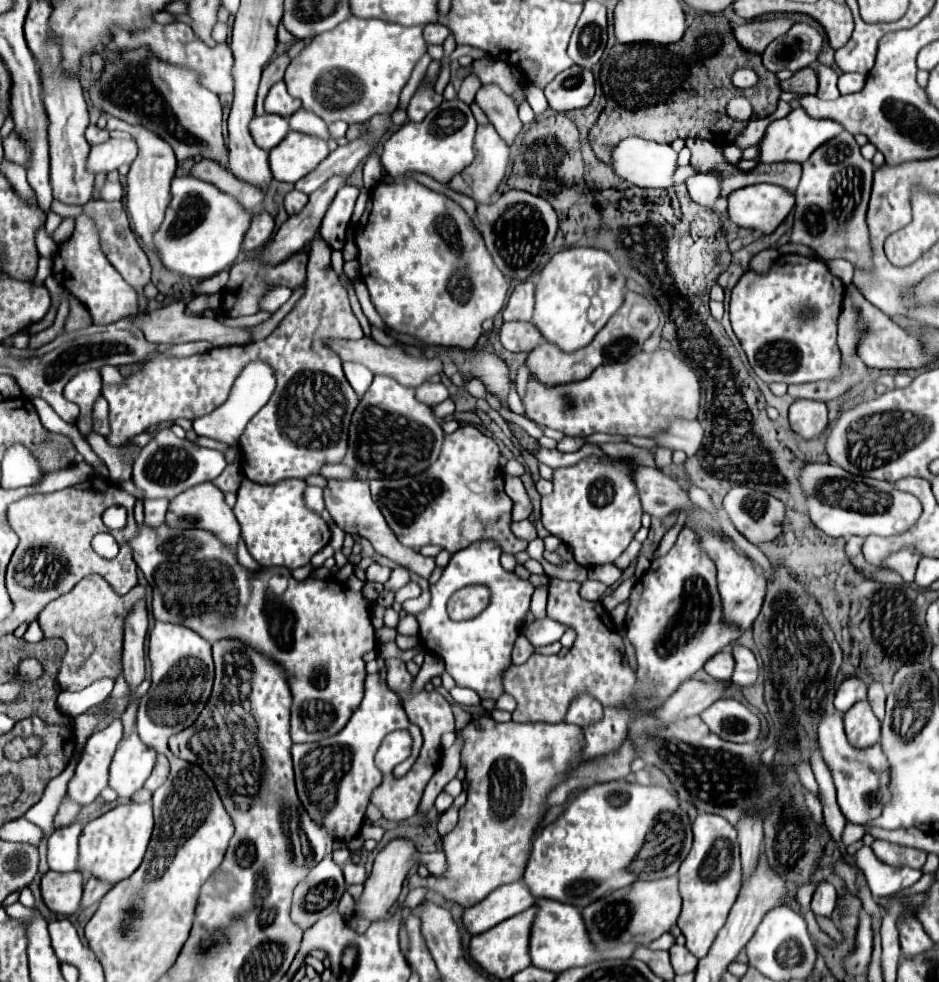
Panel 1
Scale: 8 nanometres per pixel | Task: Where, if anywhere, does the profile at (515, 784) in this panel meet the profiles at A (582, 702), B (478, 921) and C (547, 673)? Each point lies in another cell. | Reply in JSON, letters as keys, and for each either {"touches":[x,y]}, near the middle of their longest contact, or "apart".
{"A":{"touches":[571,723]},"B":{"touches":[491,892]},"C":{"touches":[536,722]}}

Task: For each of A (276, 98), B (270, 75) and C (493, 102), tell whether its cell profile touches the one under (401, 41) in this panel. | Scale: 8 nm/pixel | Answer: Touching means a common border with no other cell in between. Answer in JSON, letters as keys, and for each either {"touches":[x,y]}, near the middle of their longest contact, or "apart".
{"A":{"touches":[291,94]},"B":{"touches":[286,69]},"C":"apart"}

